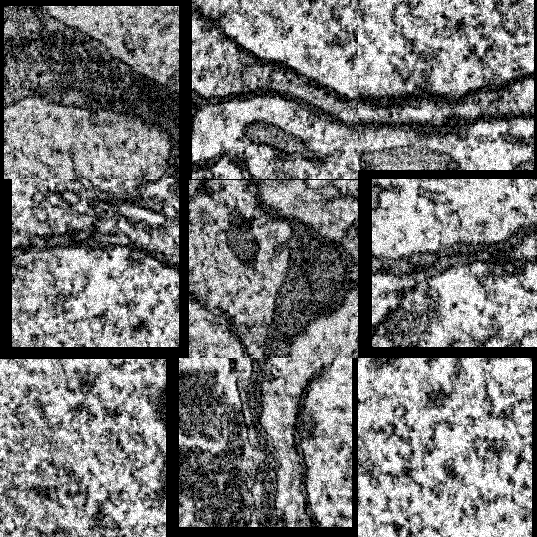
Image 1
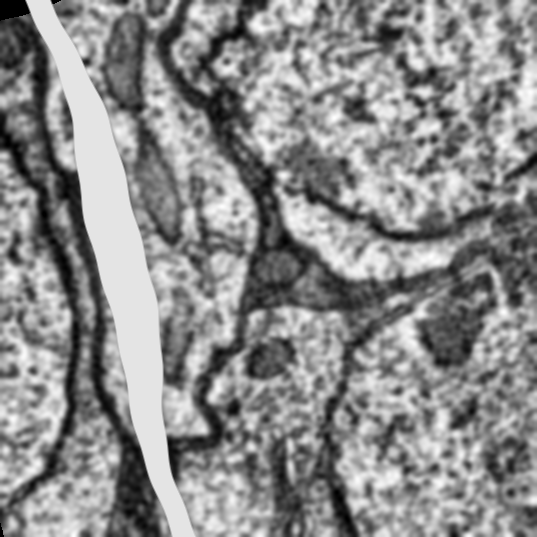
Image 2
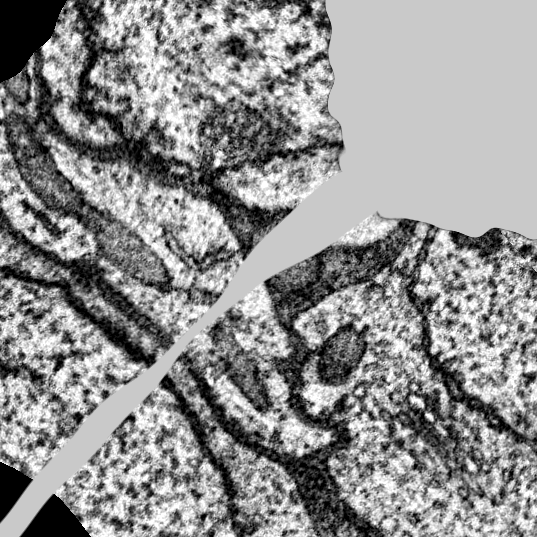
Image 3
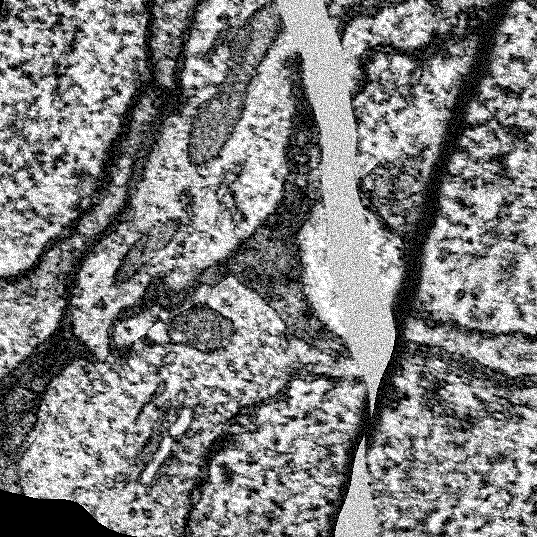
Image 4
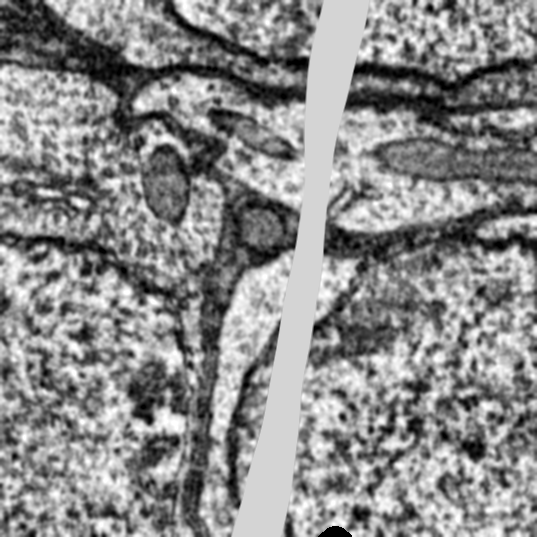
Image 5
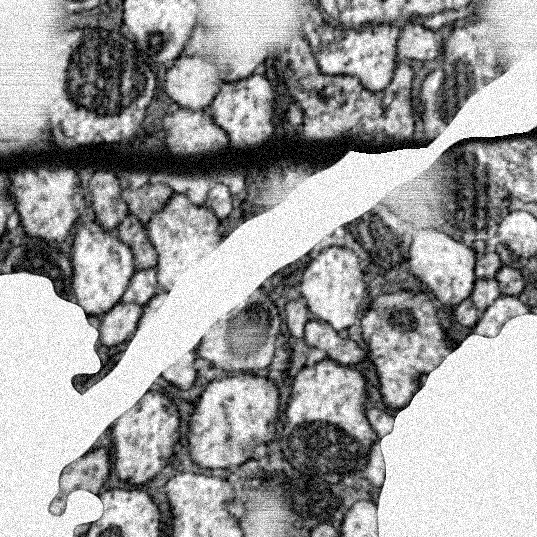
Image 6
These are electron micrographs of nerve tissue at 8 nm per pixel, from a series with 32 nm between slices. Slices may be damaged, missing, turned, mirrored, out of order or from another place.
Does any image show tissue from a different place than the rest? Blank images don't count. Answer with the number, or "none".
6

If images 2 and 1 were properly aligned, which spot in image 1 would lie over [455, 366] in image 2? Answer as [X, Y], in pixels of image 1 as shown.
[156, 405]

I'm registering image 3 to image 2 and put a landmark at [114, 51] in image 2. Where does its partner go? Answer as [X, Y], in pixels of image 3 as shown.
[23, 162]

